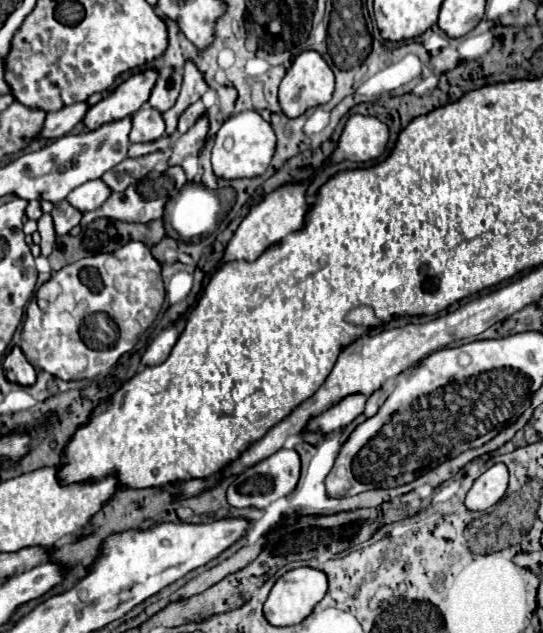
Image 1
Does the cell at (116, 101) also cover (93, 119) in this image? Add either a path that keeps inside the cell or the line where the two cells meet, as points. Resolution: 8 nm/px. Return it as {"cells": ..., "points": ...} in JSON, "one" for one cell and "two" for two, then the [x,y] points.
{"cells":"one","points":[[96,111]]}

